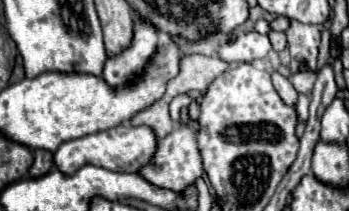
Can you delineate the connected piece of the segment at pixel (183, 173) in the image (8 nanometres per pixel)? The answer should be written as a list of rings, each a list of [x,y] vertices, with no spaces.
[[[180,124],[180,128],[176,128],[174,132],[170,132],[166,138],[162,138],[158,142],[154,156],[150,158],[148,164],[144,164],[140,168],[138,174],[142,178],[146,178],[148,182],[152,182],[154,186],[162,186],[162,188],[182,192],[190,182],[196,182],[196,178],[202,176],[202,172],[204,172],[204,168],[202,168],[198,142],[196,142],[196,130],[192,130],[186,124]]]

